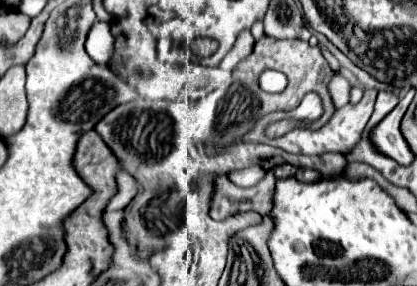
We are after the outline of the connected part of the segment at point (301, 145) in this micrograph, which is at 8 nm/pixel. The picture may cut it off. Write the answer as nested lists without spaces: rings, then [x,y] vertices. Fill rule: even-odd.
[[[365,90],[363,92],[363,98],[359,104],[347,104],[343,108],[337,108],[335,114],[331,116],[331,120],[321,126],[319,130],[307,130],[307,128],[293,128],[291,132],[287,132],[285,136],[281,138],[275,138],[271,140],[269,144],[273,146],[279,146],[291,154],[325,154],[325,152],[339,152],[339,154],[349,154],[355,144],[361,140],[363,136],[363,130],[367,126],[367,120],[373,112],[373,104],[375,104],[375,96],[377,96],[377,90]]]

